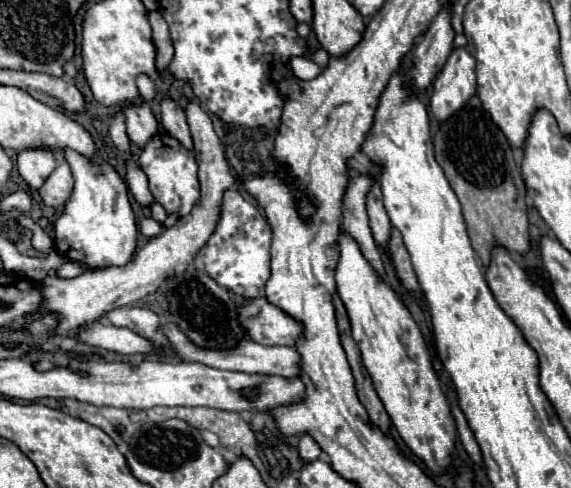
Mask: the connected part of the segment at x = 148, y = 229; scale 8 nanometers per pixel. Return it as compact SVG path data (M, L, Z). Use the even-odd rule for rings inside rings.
M147 217L147 219L143 219L143 221L139 223L139 231L141 231L141 235L145 235L145 237L157 237L163 229L165 229L165 227L159 225L157 221L153 221L151 217Z

